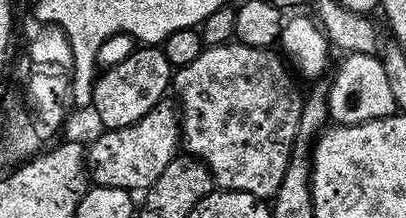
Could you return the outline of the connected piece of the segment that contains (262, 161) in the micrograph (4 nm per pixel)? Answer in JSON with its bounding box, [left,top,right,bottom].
[173,42,305,201]

